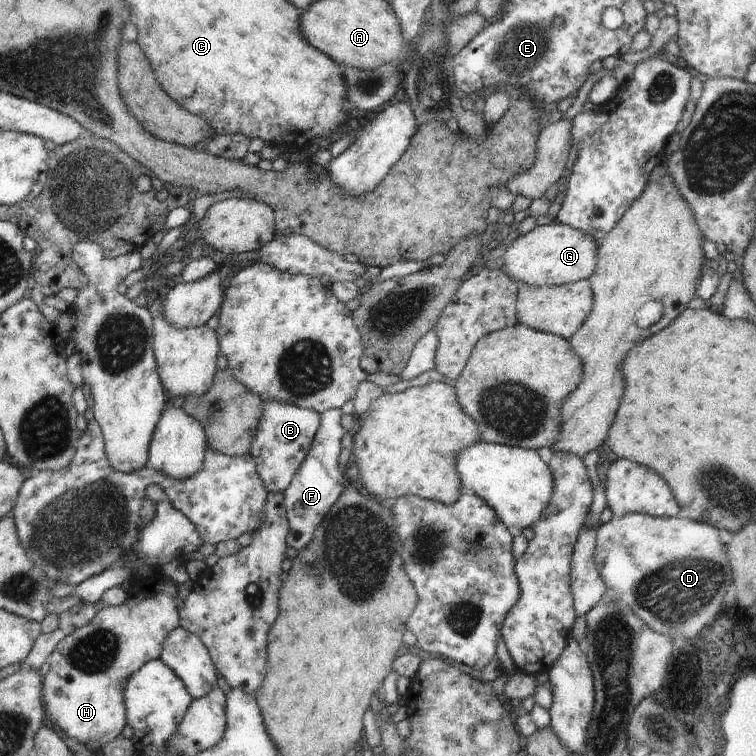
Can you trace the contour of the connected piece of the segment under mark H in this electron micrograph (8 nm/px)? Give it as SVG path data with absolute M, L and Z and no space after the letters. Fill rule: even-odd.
M161 570L144 579L136 579L128 592L126 601L118 606L99 605L96 616L86 625L66 635L46 658L50 669L43 677L42 700L47 721L60 728L68 738L78 740L90 751L100 753L102 748L118 738L127 724L123 690L127 678L145 662L160 659L164 639L175 628L181 626L180 615L174 603L178 585Z

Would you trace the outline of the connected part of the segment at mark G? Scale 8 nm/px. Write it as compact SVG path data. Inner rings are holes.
M552 222L535 227L525 236L519 236L506 248L501 262L502 266L506 266L504 272L507 271L515 282L539 287L563 285L592 276L598 262L597 248L598 242L592 235Z

